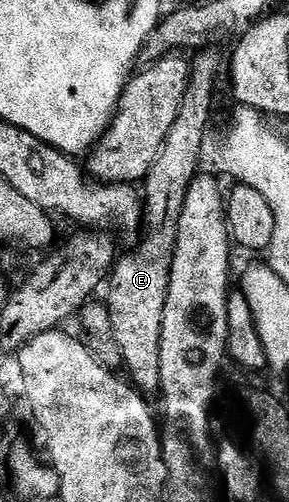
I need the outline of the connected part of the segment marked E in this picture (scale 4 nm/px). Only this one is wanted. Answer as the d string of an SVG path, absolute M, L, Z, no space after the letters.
M215 47L201 49L190 58L189 87L185 87L181 111L177 111L177 120L169 131L169 139L165 139L146 181L141 185L143 242L136 253L127 253L124 257L122 254L116 260L106 286L105 304L113 323L117 347L121 347L126 376L130 384L144 395L159 393L161 323L165 319L175 236L179 230L181 211L185 207L185 195L189 195L193 179L201 173L199 164L203 161L203 144L207 141L211 108L215 105L215 80L219 77L219 68L225 65L225 57L223 59L217 50Z

